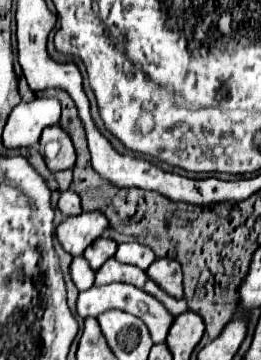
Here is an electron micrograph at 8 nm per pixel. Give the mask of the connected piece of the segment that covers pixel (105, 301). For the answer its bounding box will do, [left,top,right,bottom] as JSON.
[77,283,173,343]

